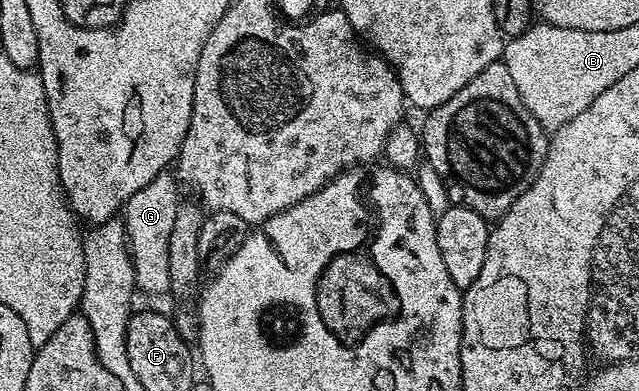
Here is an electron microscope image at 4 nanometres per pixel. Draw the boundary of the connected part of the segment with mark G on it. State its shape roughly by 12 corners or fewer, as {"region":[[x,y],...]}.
{"region":[[159,173],[122,210],[136,286],[169,289],[180,204]]}

